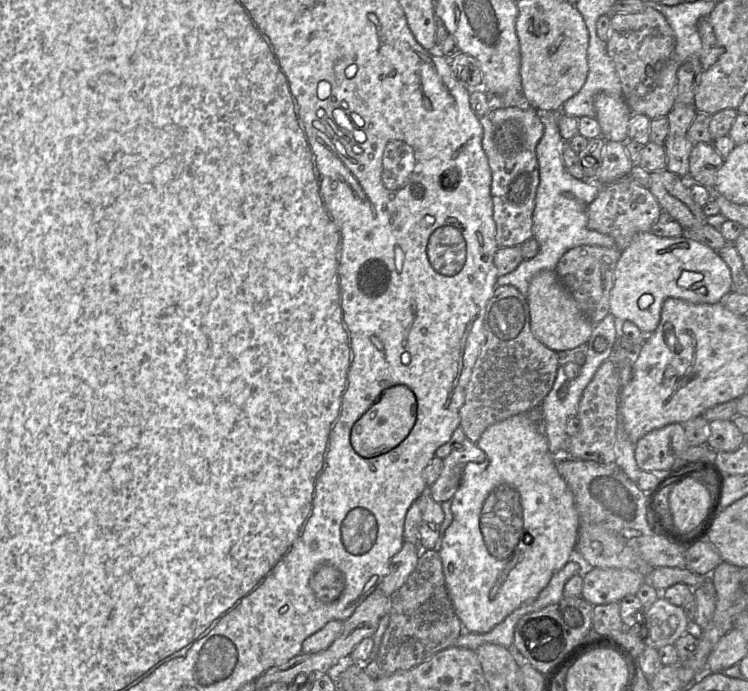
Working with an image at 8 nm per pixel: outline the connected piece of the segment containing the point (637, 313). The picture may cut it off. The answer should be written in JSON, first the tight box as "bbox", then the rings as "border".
{"bbox":[609,232,732,335],"border":[[[649,232],[635,235],[629,246],[621,251],[614,271],[614,284],[609,297],[609,314],[634,323],[645,335],[651,334],[659,325],[662,305],[667,298],[678,298],[692,304],[716,304],[723,302],[732,291],[730,268],[710,247],[685,235],[659,237]]]}

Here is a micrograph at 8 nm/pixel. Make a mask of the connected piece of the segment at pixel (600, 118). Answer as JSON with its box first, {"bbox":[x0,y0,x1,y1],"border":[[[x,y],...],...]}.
{"bbox":[593,92,632,143],"border":[[[601,92],[594,97],[593,105],[602,137],[606,141],[626,143],[632,111],[624,98]]]}

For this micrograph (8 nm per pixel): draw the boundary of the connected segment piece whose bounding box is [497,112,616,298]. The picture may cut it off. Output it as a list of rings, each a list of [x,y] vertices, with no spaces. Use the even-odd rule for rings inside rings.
[[[562,112],[539,113],[544,125],[544,133],[536,146],[540,180],[532,227],[533,238],[539,244],[539,251],[534,257],[524,259],[512,272],[498,276],[497,279],[497,286],[514,286],[526,298],[531,279],[542,270],[554,271],[559,259],[569,249],[582,245],[616,247],[612,237],[588,227],[588,207],[599,193],[600,184],[596,180],[576,179],[566,170],[561,158],[561,143],[564,139],[557,125],[558,117]]]

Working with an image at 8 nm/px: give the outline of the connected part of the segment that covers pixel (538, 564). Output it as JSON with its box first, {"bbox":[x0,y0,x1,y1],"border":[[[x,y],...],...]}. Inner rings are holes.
{"bbox":[434,407,580,633],"border":[[[535,407],[525,413],[514,415],[489,426],[482,433],[476,445],[485,452],[486,458],[483,462],[468,462],[466,464],[460,485],[451,499],[453,520],[446,529],[442,540],[440,536],[434,549],[440,554],[446,589],[464,630],[486,633],[502,622],[515,609],[535,600],[547,586],[553,574],[562,569],[574,557],[580,516],[571,489],[557,470],[557,459],[549,451],[548,441],[544,432],[544,417],[540,407]]]}

